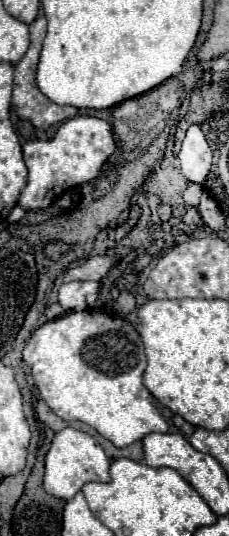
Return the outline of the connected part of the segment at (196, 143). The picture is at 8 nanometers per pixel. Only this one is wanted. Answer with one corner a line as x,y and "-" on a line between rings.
192,124
186,130
186,138
182,142
178,160
182,174
192,183
204,185
210,166
212,166
213,152
198,124

